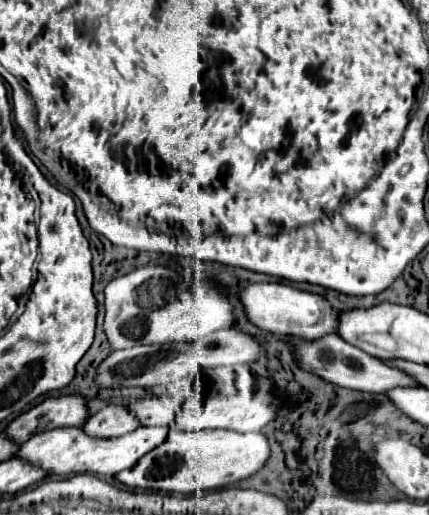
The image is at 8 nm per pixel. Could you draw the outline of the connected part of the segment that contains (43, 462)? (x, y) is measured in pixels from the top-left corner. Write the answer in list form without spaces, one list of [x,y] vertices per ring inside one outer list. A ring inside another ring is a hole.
[[[80,426],[78,428],[62,428],[62,434],[58,430],[50,430],[48,436],[42,440],[44,432],[32,436],[32,440],[24,442],[18,450],[16,456],[26,458],[42,468],[48,470],[48,474],[80,474],[80,472],[90,472],[90,474],[98,474],[98,476],[116,476],[118,472],[132,468],[144,454],[152,452],[154,448],[158,448],[166,436],[168,436],[168,428],[148,428],[142,426],[134,432],[128,432],[120,438],[98,438],[98,436],[88,436]],[[66,430],[78,430],[78,440],[68,434]]]

